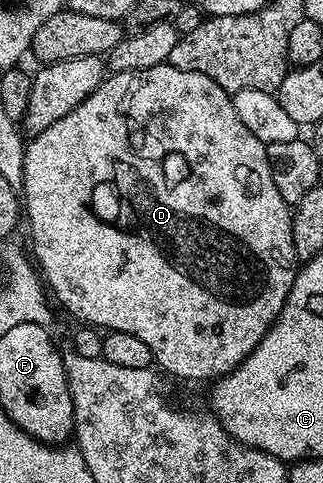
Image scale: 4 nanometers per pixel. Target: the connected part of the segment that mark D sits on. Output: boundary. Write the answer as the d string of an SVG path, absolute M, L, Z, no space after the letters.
M167 63L158 67L150 67L146 71L134 71L133 73L122 71L105 76L103 83L89 97L82 99L82 103L78 103L78 107L74 107L62 119L58 119L58 123L50 123L50 127L46 127L46 131L35 134L25 144L22 209L26 214L26 225L28 221L28 229L32 232L33 254L31 253L31 256L38 266L39 276L42 278L43 284L50 290L51 296L53 298L56 296L64 304L65 311L73 313L85 326L95 327L100 331L138 335L138 339L142 339L142 343L146 343L146 347L150 347L155 364L165 374L168 372L170 376L181 377L184 381L212 383L228 373L233 373L250 356L254 347L258 347L258 343L264 338L268 328L278 319L298 272L298 258L294 251L294 235L292 234L292 209L286 203L286 199L282 199L282 195L278 195L278 187L274 187L274 175L270 175L270 163L268 162L268 146L263 145L258 139L258 135L253 135L242 124L242 119L238 119L238 111L234 111L232 94L227 93L222 87L218 87L218 83L214 83L214 79L210 79L210 75L202 75L198 71L182 71Z

